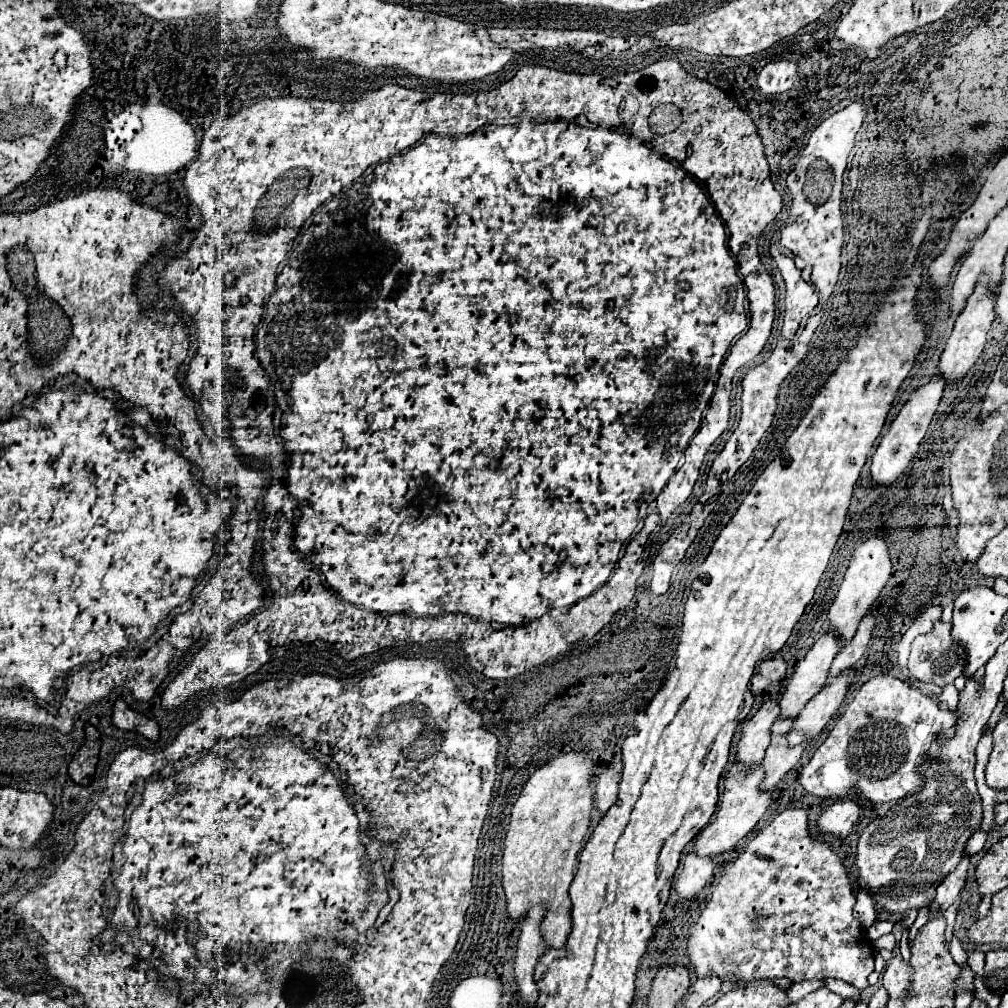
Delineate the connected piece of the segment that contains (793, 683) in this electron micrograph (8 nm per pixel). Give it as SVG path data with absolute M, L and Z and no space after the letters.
M829 631L811 647L805 659L797 665L787 689L781 693L781 719L797 717L799 711L807 705L807 701L823 689L829 677L829 667L839 653L839 635Z

